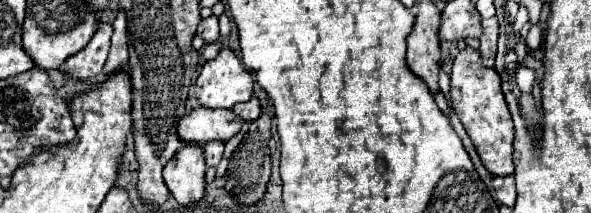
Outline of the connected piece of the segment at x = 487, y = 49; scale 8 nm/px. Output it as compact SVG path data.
M497 17L481 19L481 27L483 27L483 33L481 33L481 37L479 37L479 41L481 41L479 53L481 53L483 65L485 65L485 67L493 67L493 63L495 63L495 53L497 53L499 21L497 21Z

